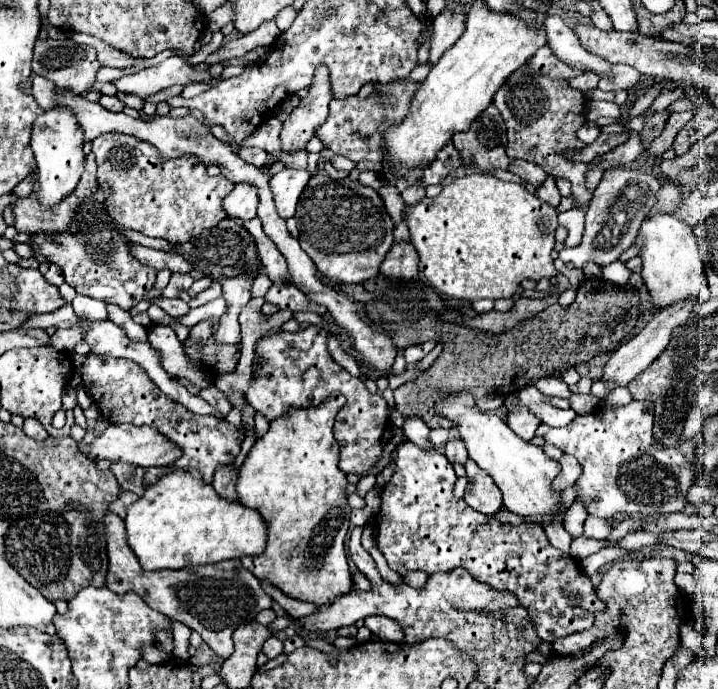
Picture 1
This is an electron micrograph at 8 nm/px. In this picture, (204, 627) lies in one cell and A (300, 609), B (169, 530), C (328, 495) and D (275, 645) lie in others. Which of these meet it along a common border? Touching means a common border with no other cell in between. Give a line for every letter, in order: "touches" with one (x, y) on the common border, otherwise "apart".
A: touches (265, 592)
B: touches (166, 569)
C: touches (249, 570)
D: apart

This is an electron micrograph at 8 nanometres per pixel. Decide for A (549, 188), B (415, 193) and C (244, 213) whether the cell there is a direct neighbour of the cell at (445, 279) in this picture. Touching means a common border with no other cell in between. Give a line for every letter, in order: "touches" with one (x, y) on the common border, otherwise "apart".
A: touches (544, 201)
B: touches (415, 202)
C: apart

